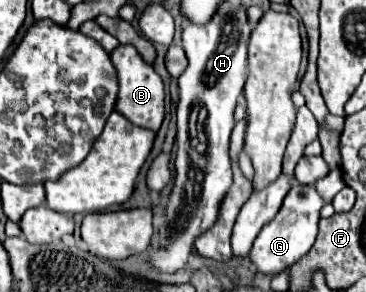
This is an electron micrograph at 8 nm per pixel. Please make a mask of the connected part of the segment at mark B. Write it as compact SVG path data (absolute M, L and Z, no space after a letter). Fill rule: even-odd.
M118 46L110 60L118 70L118 98L116 98L116 112L120 112L126 120L134 126L148 128L156 132L164 120L164 84L162 78L154 72L152 66L142 62L142 56L134 50L134 46Z

